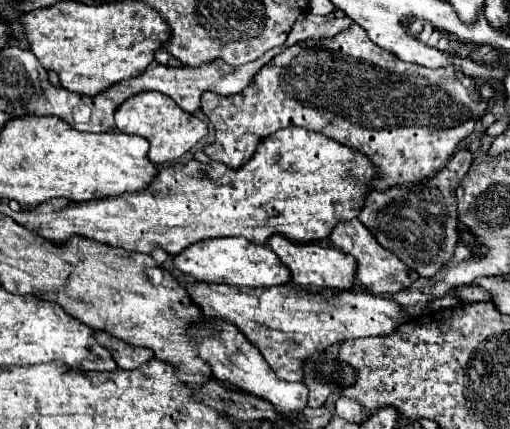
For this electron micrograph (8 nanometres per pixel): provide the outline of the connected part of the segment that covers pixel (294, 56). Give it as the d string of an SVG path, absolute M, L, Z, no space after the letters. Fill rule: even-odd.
M350 25L350 29L346 29L346 33L338 33L338 37L332 37L332 39L326 39L324 41L326 45L318 51L310 51L308 47L304 47L302 43L294 45L294 47L286 47L278 57L274 57L268 65L264 65L262 73L254 79L252 85L248 85L242 93L234 95L234 97L218 97L216 93L204 93L202 95L202 113L210 119L210 123L214 125L214 131L216 131L216 139L214 143L206 145L204 147L204 153L212 159L212 161L218 161L218 163L224 163L226 167L230 169L238 169L242 165L246 165L246 161L252 159L258 143L266 137L270 137L272 133L276 133L278 129L284 129L284 127L304 127L304 129L310 129L310 131L318 131L334 141L340 141L342 145L348 145L364 155L368 155L372 159L372 163L378 167L378 175L374 179L374 185L372 189L388 189L388 187L394 187L394 185L402 185L402 183L412 183L412 181L420 181L420 179L426 179L430 177L432 173L436 173L438 169L442 169L448 159L454 155L454 151L458 149L458 145L474 131L474 125L476 121L480 121L486 113L486 99L476 91L476 83L474 83L474 77L466 77L462 73L460 67L456 65L448 65L448 67L440 67L440 69L428 69L428 67L422 67L422 65L414 65L414 63L404 63L400 61L398 57L394 57L394 53L388 53L384 49L380 49L376 43L370 41L370 37L366 35L366 31L360 27L360 25Z

